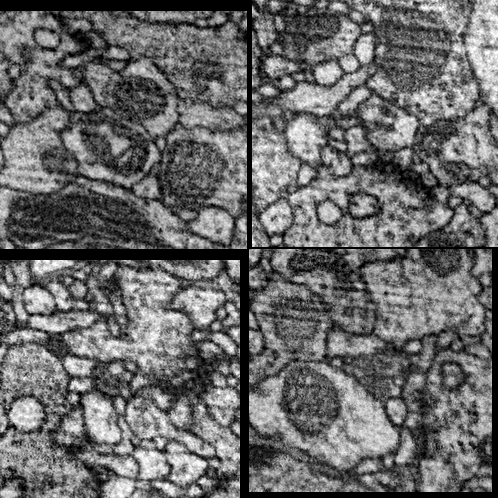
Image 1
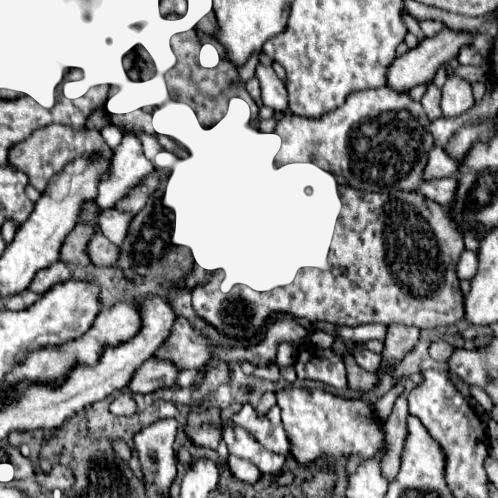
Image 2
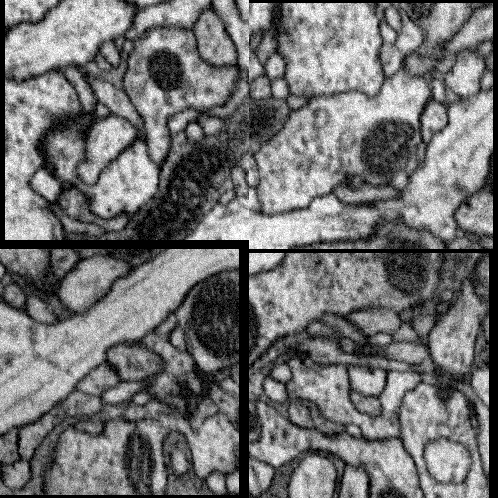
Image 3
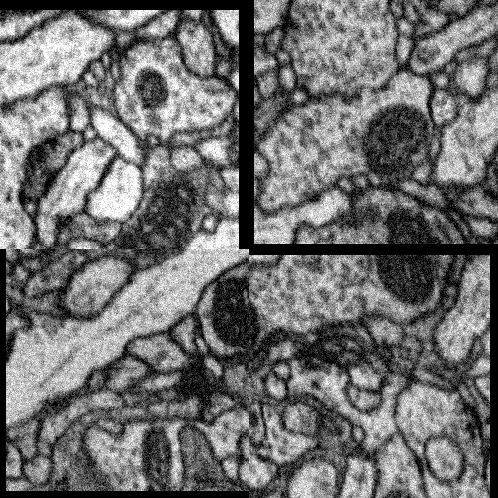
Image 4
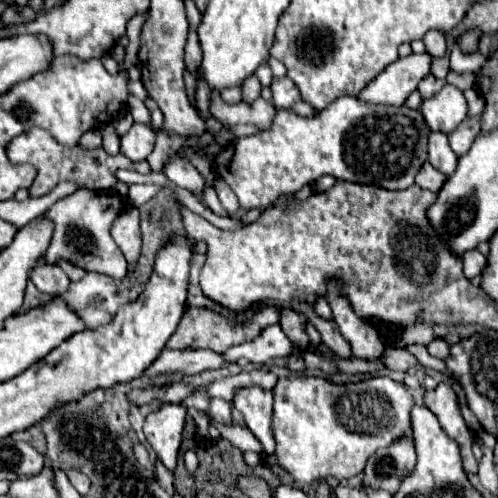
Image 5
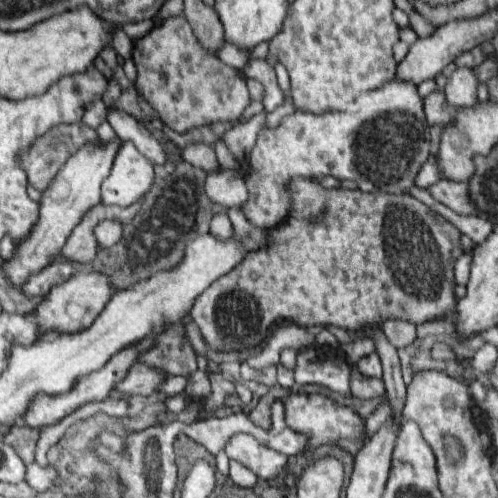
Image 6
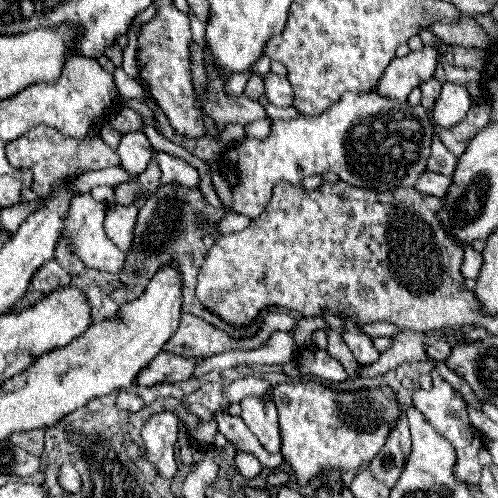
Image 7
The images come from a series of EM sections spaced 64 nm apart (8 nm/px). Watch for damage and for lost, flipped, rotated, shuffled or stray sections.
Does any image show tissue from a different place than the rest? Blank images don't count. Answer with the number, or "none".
1

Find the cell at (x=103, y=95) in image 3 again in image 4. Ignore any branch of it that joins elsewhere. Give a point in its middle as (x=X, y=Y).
(x=110, y=129)

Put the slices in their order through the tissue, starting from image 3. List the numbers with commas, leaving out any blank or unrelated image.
3, 4, 6, 2, 7, 5

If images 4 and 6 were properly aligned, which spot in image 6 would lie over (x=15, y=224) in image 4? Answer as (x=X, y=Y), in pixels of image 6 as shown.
(x=25, y=214)

